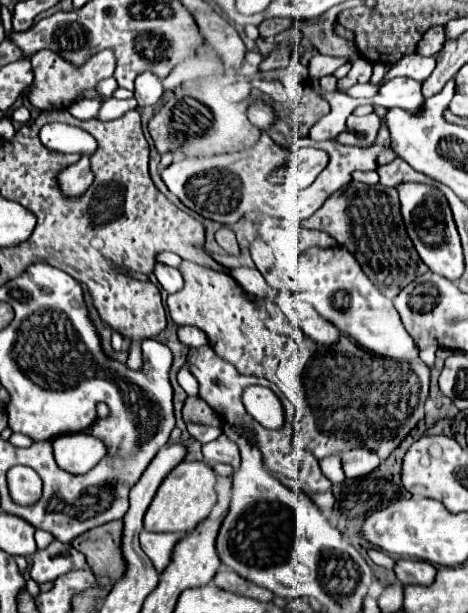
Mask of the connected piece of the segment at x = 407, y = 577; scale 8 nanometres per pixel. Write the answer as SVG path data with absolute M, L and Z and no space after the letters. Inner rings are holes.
M397 558L397 562L395 562L395 574L397 574L397 580L403 586L409 586L409 584L429 586L429 584L435 582L437 568L433 564L429 564L429 562L423 562L423 560Z

